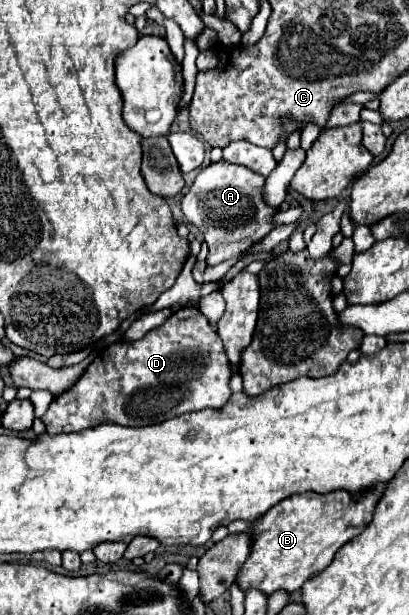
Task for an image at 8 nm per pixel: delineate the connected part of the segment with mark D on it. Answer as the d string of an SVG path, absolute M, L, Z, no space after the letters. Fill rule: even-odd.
M179 308L161 326L149 330L141 340L125 342L119 340L103 348L97 358L87 366L85 374L67 392L57 396L45 416L41 418L49 434L79 432L85 428L95 428L105 422L121 426L149 426L163 420L181 416L185 412L195 412L203 408L221 408L233 394L229 388L231 366L223 350L219 334L211 328L209 320L197 308Z

